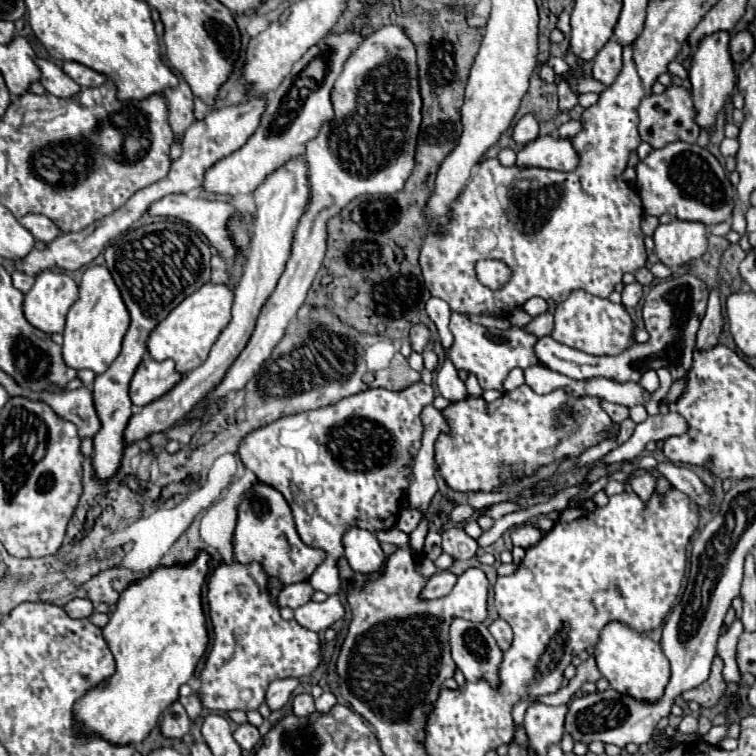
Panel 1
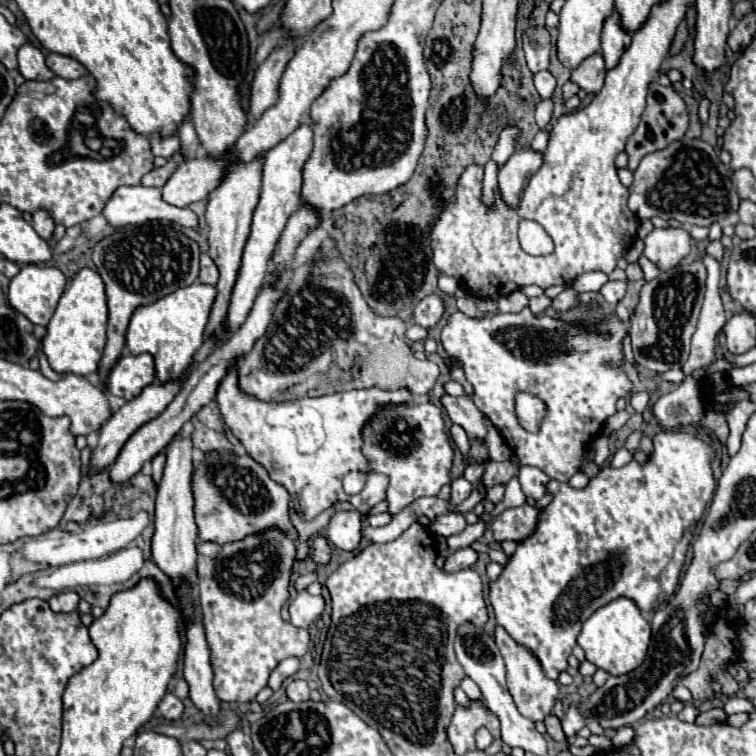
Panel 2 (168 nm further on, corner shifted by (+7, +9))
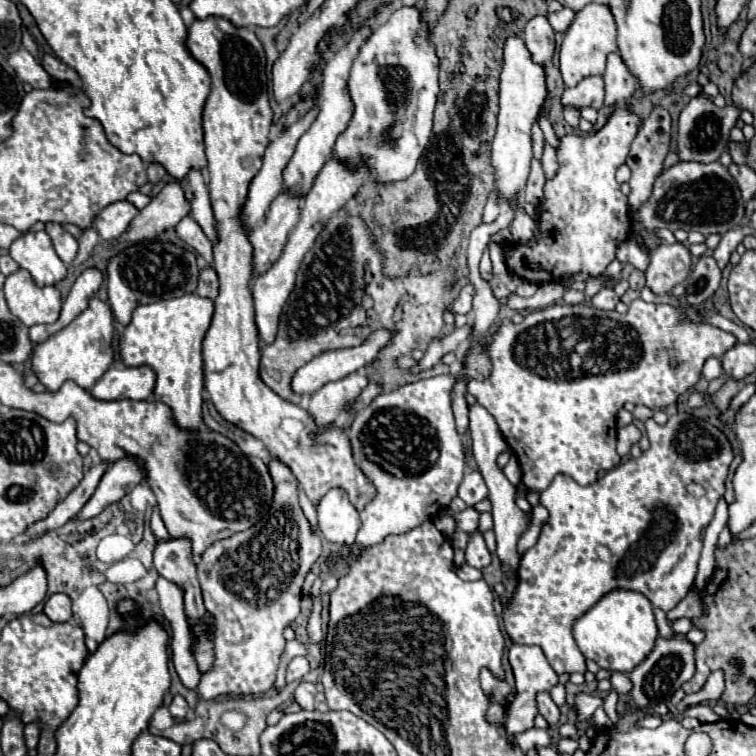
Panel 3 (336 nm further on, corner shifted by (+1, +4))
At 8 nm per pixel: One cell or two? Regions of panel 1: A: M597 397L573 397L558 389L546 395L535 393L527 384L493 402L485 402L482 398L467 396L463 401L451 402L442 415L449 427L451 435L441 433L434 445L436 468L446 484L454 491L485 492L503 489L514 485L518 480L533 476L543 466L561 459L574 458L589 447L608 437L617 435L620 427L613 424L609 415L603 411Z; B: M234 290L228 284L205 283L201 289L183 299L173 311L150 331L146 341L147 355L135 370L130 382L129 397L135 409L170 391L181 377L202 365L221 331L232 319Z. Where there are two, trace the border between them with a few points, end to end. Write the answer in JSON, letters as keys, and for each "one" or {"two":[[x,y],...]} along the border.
{"A":"one","B":{"two":[[147,355],[159,361],[170,358],[174,362],[174,368],[182,375]]}}

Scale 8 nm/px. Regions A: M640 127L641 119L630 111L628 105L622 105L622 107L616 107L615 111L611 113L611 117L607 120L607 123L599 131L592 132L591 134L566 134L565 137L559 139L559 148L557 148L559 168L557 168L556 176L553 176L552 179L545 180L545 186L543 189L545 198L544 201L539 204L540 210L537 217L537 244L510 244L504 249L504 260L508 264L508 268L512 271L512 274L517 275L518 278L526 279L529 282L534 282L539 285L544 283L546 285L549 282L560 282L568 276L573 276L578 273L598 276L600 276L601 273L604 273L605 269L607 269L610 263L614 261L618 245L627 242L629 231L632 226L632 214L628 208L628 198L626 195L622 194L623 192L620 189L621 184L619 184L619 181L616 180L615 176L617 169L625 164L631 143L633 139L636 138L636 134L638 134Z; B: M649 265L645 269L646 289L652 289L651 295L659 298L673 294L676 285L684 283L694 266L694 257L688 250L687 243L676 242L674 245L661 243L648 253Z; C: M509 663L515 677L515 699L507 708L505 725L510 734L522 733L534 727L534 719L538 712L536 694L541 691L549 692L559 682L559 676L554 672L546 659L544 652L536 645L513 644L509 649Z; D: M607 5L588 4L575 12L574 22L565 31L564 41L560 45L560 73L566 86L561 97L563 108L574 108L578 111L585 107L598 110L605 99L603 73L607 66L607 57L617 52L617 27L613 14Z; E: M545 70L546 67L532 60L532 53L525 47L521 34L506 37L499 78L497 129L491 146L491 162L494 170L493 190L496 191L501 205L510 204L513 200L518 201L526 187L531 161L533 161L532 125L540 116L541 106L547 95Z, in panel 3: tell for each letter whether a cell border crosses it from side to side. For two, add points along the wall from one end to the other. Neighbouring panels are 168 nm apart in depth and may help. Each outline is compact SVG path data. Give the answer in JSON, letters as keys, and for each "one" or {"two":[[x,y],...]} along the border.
{"A":"one","B":"one","C":"one","D":{"two":[[602,76],[585,76],[573,86],[566,88]]},"E":"one"}

